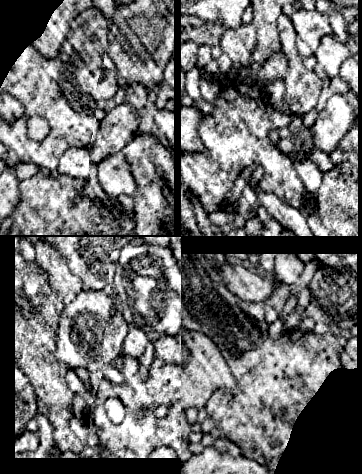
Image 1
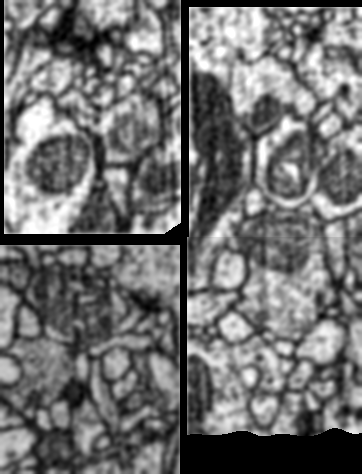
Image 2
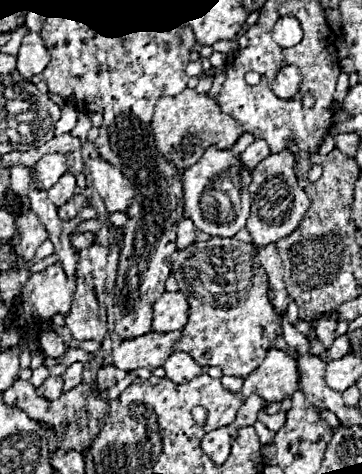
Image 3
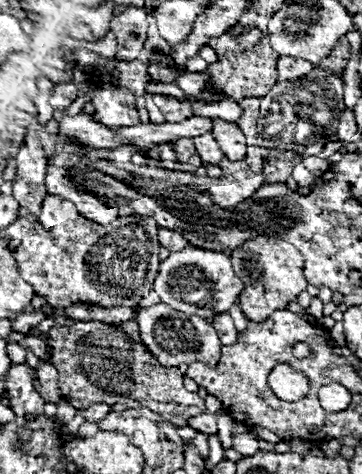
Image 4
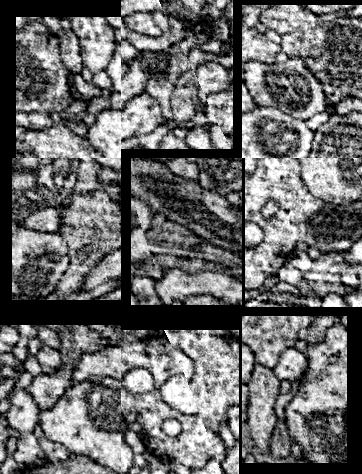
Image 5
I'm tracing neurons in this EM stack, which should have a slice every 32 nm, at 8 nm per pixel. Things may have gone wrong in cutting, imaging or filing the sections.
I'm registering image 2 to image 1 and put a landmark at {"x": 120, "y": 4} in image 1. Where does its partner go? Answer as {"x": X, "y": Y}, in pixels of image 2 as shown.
{"x": 133, "y": 172}

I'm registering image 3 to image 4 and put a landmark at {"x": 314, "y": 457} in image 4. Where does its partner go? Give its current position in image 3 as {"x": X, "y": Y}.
{"x": 350, "y": 32}

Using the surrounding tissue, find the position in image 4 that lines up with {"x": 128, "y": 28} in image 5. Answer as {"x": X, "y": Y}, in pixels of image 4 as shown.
{"x": 186, "y": 105}

